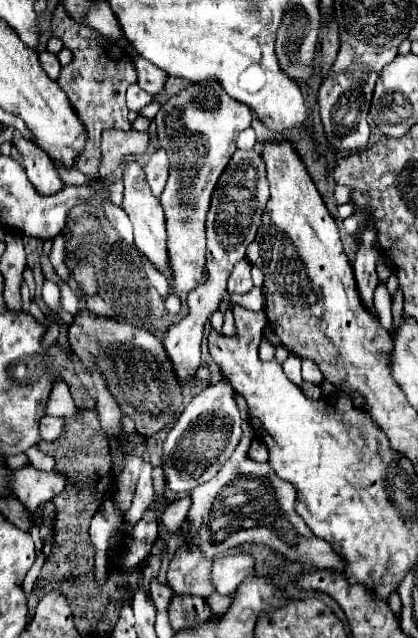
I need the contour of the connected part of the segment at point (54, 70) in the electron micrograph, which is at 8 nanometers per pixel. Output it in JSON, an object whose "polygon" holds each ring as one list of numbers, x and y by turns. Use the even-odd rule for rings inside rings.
{"polygon":[[41,51,39,53,39,61,41,61,41,67,43,71,51,77,51,79,57,79,59,77,59,71,61,71,61,65,59,65,59,59,55,53,47,53,47,51]]}

